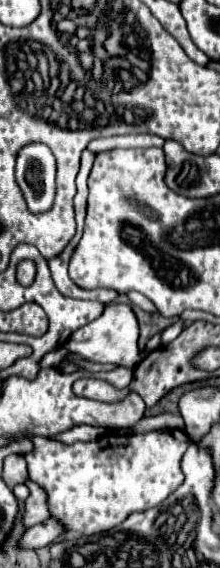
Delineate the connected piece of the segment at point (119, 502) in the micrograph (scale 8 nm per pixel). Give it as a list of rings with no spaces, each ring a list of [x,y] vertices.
[[[159,429],[143,435],[117,435],[109,433],[91,443],[63,445],[53,439],[41,439],[35,443],[35,451],[25,455],[31,481],[39,483],[49,495],[49,509],[55,519],[59,519],[67,531],[77,531],[85,535],[105,533],[119,523],[123,523],[135,511],[147,511],[163,503],[181,483],[181,457],[187,451],[191,439],[181,429]]]

